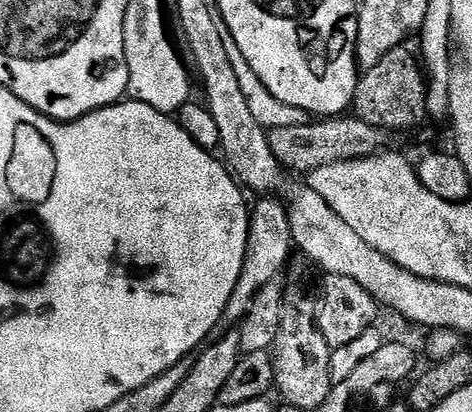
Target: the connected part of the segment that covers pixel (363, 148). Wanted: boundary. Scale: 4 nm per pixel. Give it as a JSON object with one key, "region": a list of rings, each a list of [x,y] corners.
{"region":[[[323,118],[293,129],[270,129],[269,139],[273,154],[284,169],[295,172],[318,173],[321,166],[333,166],[342,160],[363,160],[380,155],[388,146],[388,133],[374,128],[358,118]]]}

